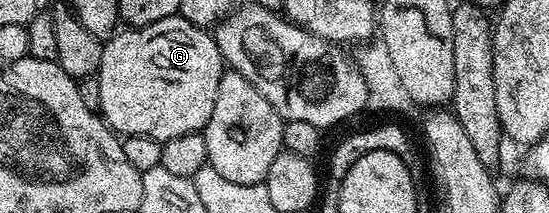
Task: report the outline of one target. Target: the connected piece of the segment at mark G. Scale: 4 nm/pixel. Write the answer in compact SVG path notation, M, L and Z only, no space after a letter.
M175 16L165 18L164 20L156 20L156 24L148 24L137 28L122 28L117 31L103 45L102 59L100 60L100 68L97 72L97 80L100 84L100 104L97 109L100 111L100 117L115 134L125 136L127 134L135 134L136 136L148 136L154 138L157 142L167 142L172 140L172 136L184 136L185 134L197 134L205 131L208 120L212 116L212 104L216 100L216 88L220 88L220 80L224 73L224 63L218 46L214 42L214 35L209 29L201 26L194 26L186 18Z

